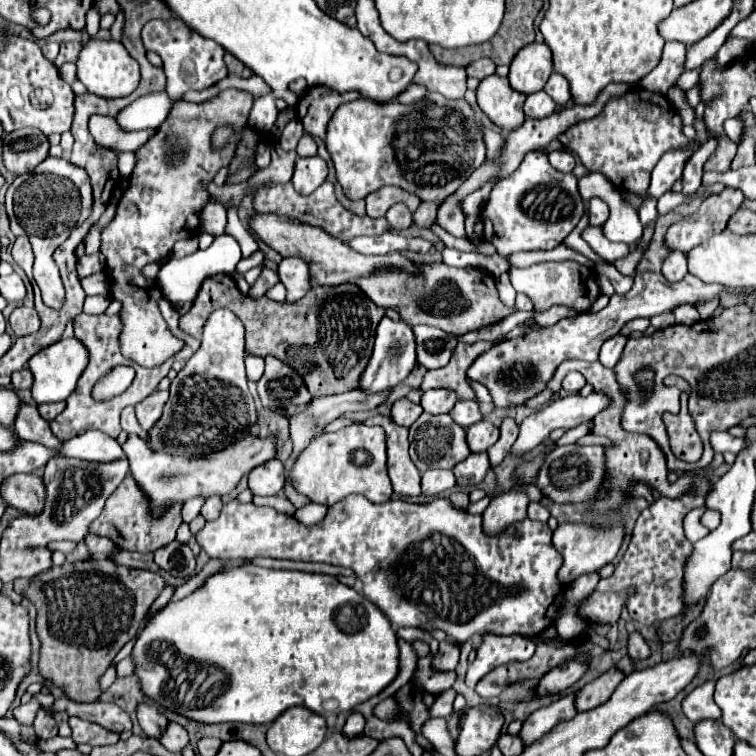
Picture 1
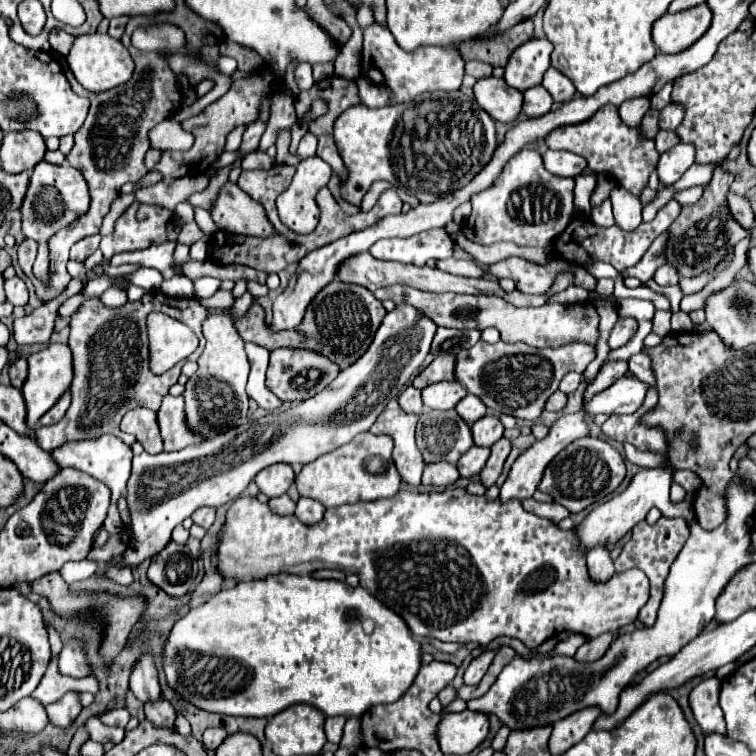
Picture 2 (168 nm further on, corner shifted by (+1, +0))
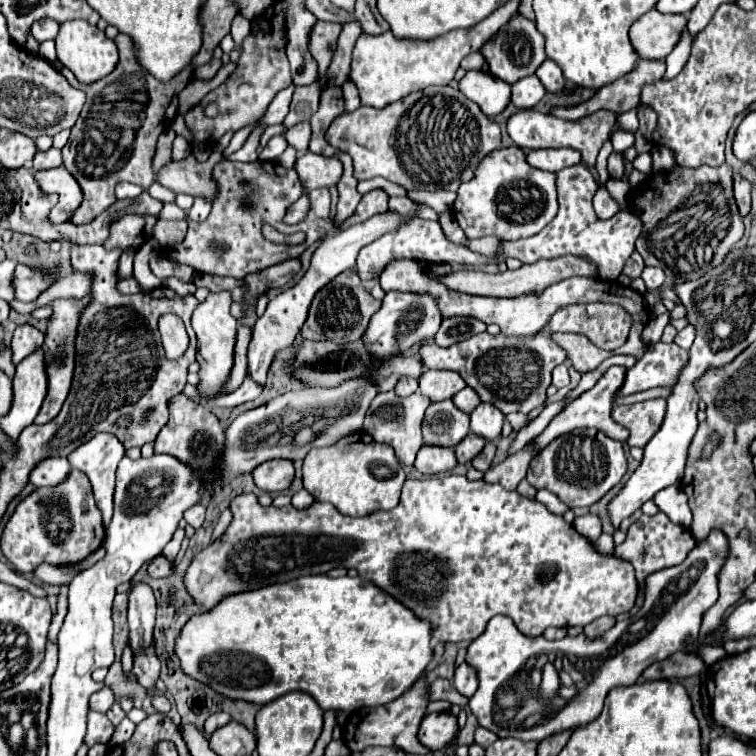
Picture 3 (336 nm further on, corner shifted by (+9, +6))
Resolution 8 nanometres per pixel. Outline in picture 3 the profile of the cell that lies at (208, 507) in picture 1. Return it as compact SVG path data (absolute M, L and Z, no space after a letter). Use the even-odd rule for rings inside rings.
M198 503L198 505L190 507L190 509L184 513L184 519L186 519L188 525L192 525L194 529L198 529L198 527L202 527L202 523L204 523L204 513L206 513L206 505L204 505L204 503Z

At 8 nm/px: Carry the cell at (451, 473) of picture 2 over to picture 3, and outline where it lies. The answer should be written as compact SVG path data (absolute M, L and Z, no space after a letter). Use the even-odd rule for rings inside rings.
M422 445L422 449L420 449L418 455L416 455L414 467L416 467L422 475L436 475L436 473L442 473L442 471L450 471L450 469L456 467L454 449Z

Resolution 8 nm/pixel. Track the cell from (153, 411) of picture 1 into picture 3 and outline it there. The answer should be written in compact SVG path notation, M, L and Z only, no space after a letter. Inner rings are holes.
M184 393L170 399L170 421L160 429L156 437L154 443L156 453L168 453L178 457L186 465L192 465L194 469L210 471L218 453L222 451L222 445L224 445L224 429L220 427L214 413L210 413L206 407L192 401Z

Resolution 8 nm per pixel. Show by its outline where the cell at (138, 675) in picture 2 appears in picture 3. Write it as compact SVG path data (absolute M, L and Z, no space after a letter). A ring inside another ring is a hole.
M136 583L128 603L128 623L130 623L128 645L132 653L146 649L146 645L152 645L154 617L156 617L156 599L152 589L144 583Z

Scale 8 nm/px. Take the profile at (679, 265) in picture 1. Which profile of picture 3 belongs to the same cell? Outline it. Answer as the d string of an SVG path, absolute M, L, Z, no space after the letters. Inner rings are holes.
M646 267L644 273L642 273L642 279L644 279L644 283L646 283L648 289L658 289L658 287L664 285L666 275L664 275L664 271L658 269L658 267Z

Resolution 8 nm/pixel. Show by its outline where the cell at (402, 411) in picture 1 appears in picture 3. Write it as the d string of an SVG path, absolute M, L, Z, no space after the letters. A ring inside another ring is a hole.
M402 377L398 381L398 385L396 385L394 391L396 391L398 397L410 397L412 393L418 391L418 381L416 379L410 379L410 377Z

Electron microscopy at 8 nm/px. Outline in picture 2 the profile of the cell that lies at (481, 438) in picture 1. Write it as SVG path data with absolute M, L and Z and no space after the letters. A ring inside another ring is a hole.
M484 415L472 425L472 435L476 445L492 447L504 435L504 425L498 415Z

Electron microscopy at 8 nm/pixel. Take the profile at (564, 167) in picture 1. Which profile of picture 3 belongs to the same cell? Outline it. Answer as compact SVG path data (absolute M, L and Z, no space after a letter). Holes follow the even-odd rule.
M534 149L528 151L528 163L540 171L558 173L564 167L572 167L580 163L580 153L574 149Z

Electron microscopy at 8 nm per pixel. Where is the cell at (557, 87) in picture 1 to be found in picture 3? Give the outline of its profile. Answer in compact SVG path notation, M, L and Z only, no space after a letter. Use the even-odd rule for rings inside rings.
M546 59L538 67L536 75L540 77L540 81L542 81L542 85L544 85L544 89L548 93L560 93L564 89L564 85L566 85L566 79L562 75L562 69L554 61L550 61L550 59Z

